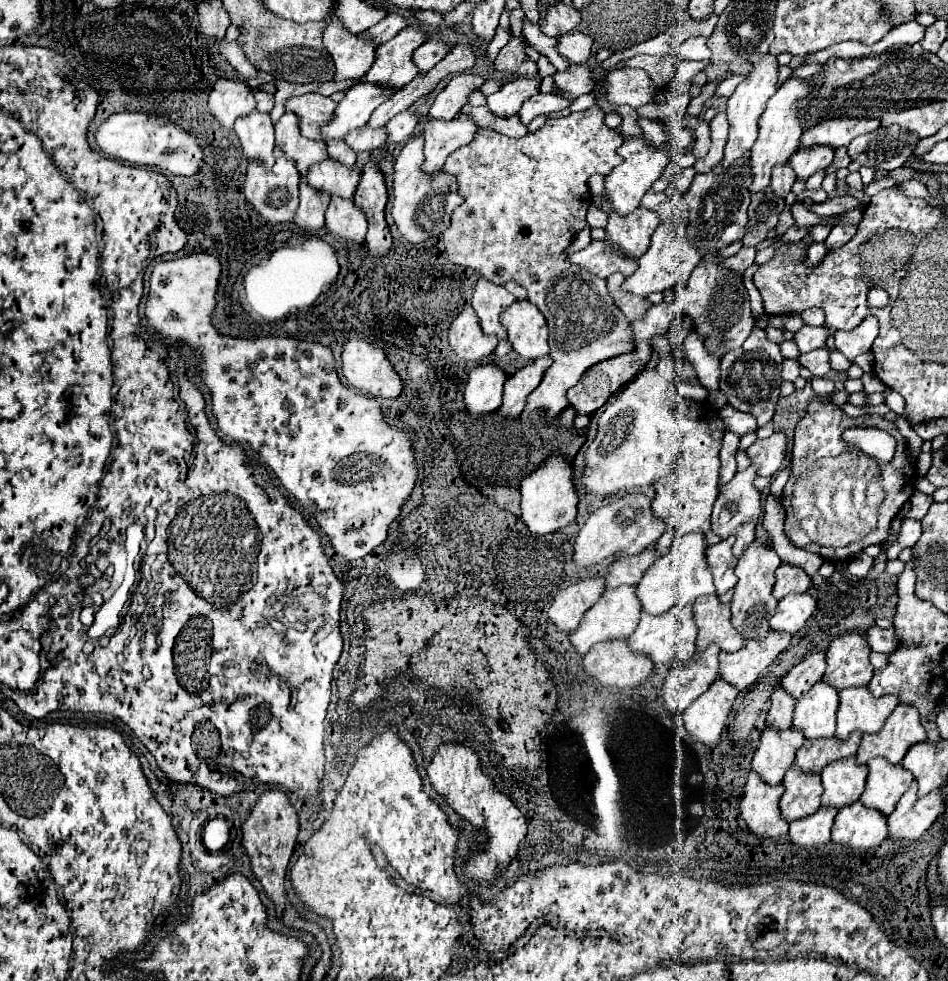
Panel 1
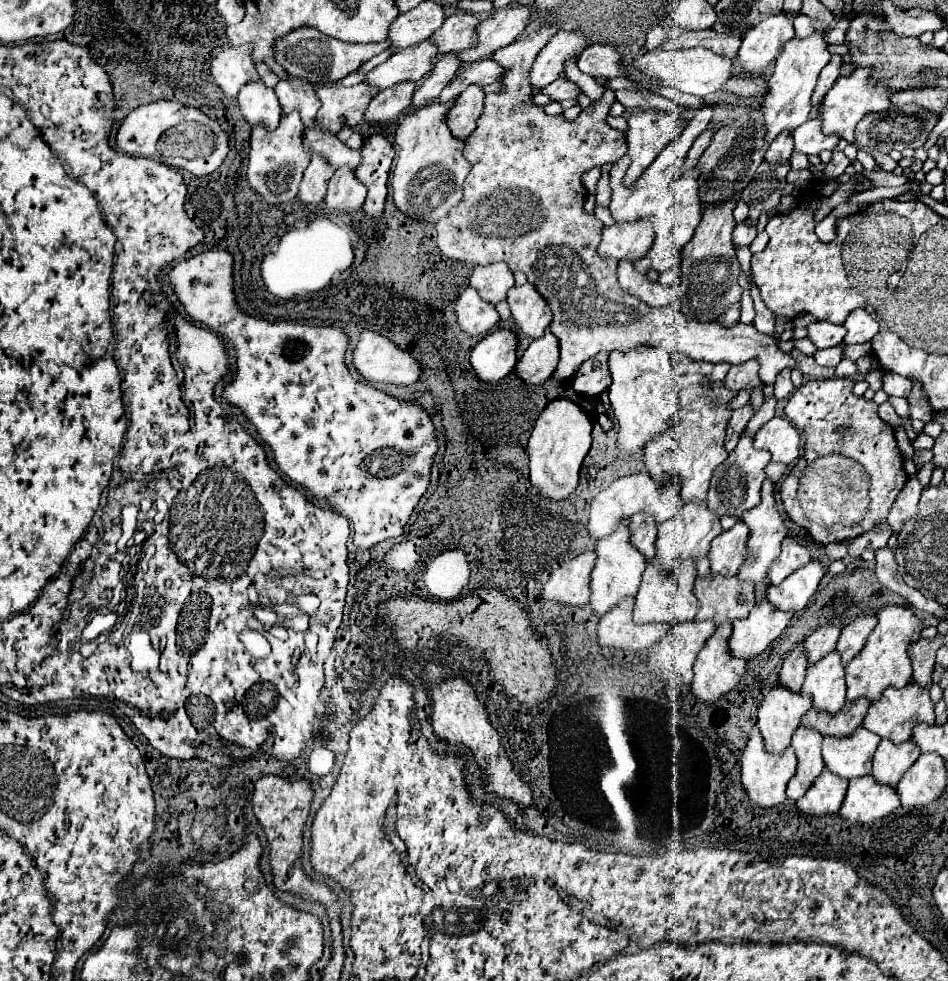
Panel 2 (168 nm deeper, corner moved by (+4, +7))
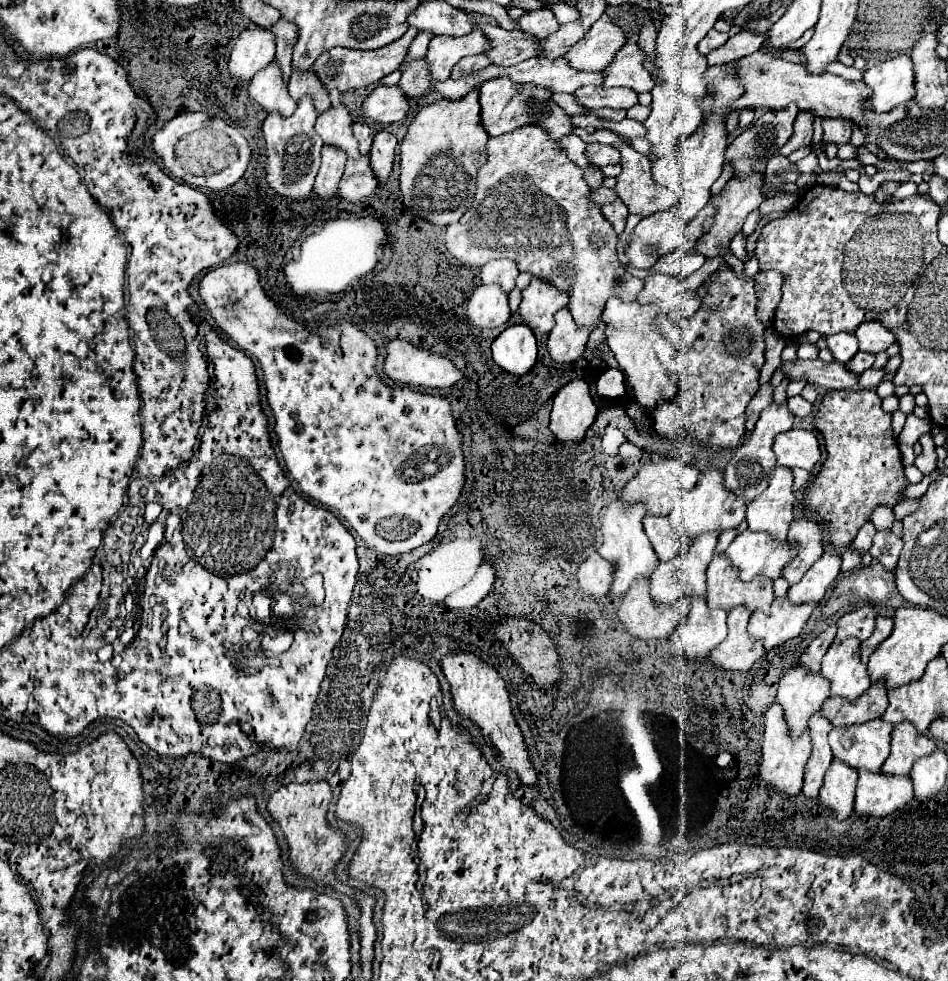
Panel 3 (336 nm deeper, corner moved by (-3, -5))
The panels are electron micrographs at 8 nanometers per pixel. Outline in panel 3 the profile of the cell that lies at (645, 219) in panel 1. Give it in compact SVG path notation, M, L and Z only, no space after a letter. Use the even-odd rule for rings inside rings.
M576 129L576 135L582 137L586 143L590 143L590 141L608 143L608 145L612 145L612 147L616 147L616 149L620 151L620 157L622 157L622 173L616 177L618 183L616 183L614 189L616 189L618 197L622 199L622 203L628 207L630 213L648 217L648 215L652 215L652 213L656 213L656 211L670 209L672 205L678 203L678 195L676 195L674 191L670 191L670 189L666 189L666 187L654 183L652 171L650 171L652 165L650 165L648 157L640 155L638 151L634 151L632 145L630 145L626 139L622 139L620 135L616 135L616 133L612 133L612 131L606 131L606 129L604 129L604 131L600 129L600 131L596 131L596 133L588 133L588 131L584 131L584 129Z

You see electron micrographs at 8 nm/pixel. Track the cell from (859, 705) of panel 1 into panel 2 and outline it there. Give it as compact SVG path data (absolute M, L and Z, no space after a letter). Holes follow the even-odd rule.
M889 605L877 613L877 625L865 645L865 649L845 667L845 683L847 683L847 703L859 701L861 697L869 699L871 703L879 701L883 691L891 687L905 687L911 681L911 661L907 657L909 643L919 639L919 631L923 623L915 619L909 609Z

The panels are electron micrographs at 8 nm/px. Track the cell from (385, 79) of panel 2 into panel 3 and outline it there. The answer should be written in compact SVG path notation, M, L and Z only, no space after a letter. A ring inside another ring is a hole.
M474 29L470 35L464 37L450 37L450 35L438 35L430 41L426 61L430 65L432 81L444 81L450 77L452 67L468 55L480 55L490 49L488 37Z

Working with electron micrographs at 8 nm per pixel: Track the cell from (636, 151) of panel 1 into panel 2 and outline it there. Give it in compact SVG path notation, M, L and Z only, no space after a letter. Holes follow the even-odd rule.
M643 111L643 113L637 113L637 115L631 115L629 117L629 131L625 133L625 137L627 137L627 157L631 159L631 163L629 163L629 169L627 169L627 173L625 173L625 177L623 177L623 183L625 183L625 187L631 187L641 175L643 175L643 171L657 159L657 155L673 141L673 139L677 139L681 133L683 133L683 129L685 129L685 125L687 125L687 119L683 117L683 115L679 115L679 113L663 113L663 111Z

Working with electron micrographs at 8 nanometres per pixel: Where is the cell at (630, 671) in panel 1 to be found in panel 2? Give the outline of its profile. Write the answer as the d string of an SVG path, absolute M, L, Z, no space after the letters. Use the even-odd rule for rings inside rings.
M625 599L621 605L601 617L597 625L599 645L619 649L647 649L667 633L663 625L635 625L633 603L635 599Z

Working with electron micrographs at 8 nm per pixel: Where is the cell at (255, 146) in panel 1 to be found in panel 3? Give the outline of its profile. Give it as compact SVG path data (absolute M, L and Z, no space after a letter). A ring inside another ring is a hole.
M276 61L268 65L268 69L262 69L252 77L250 81L250 97L260 103L268 113L278 111L282 115L292 115L296 109L296 101L288 97L288 87L286 81L280 77L280 67Z

